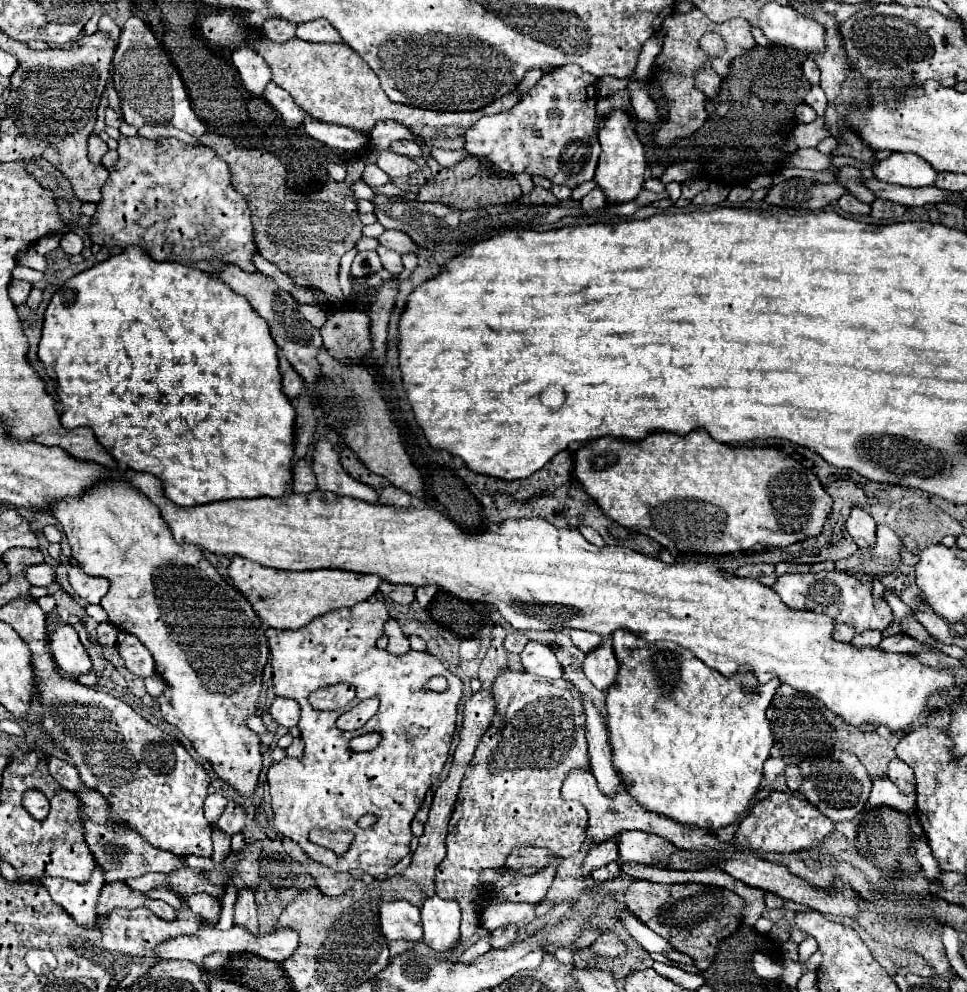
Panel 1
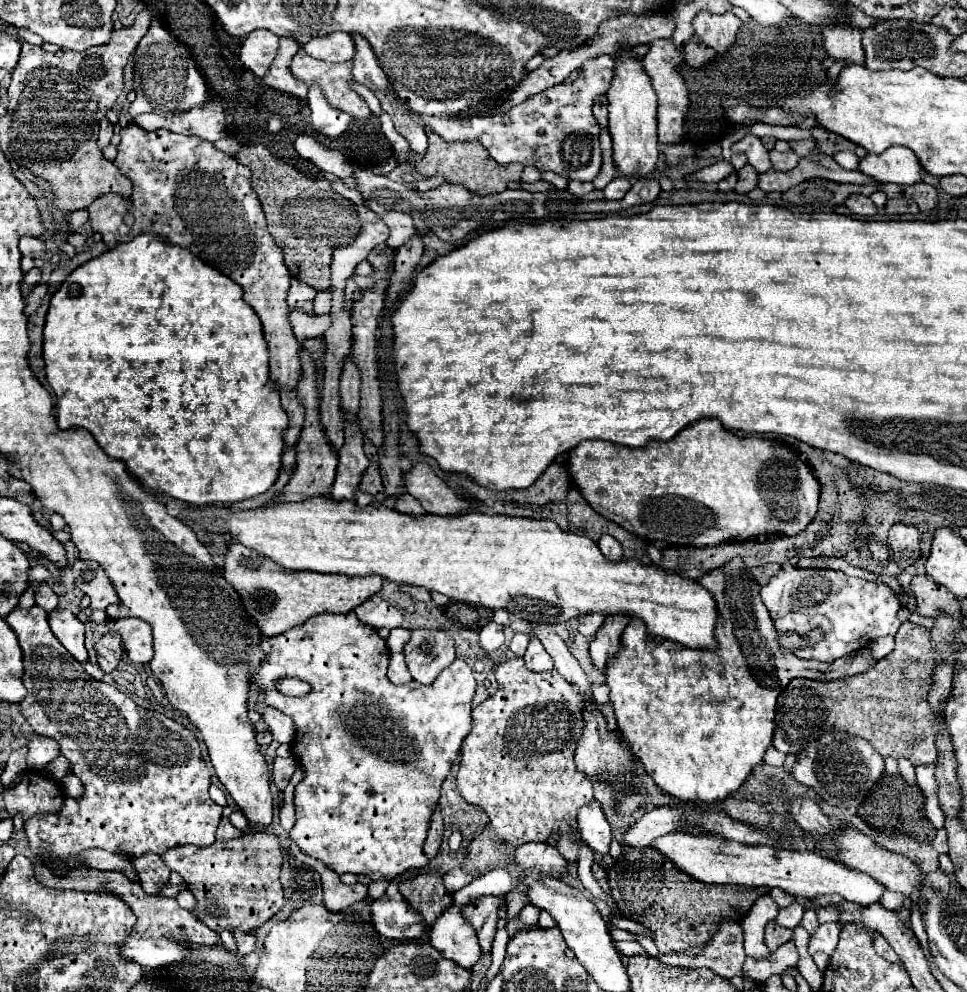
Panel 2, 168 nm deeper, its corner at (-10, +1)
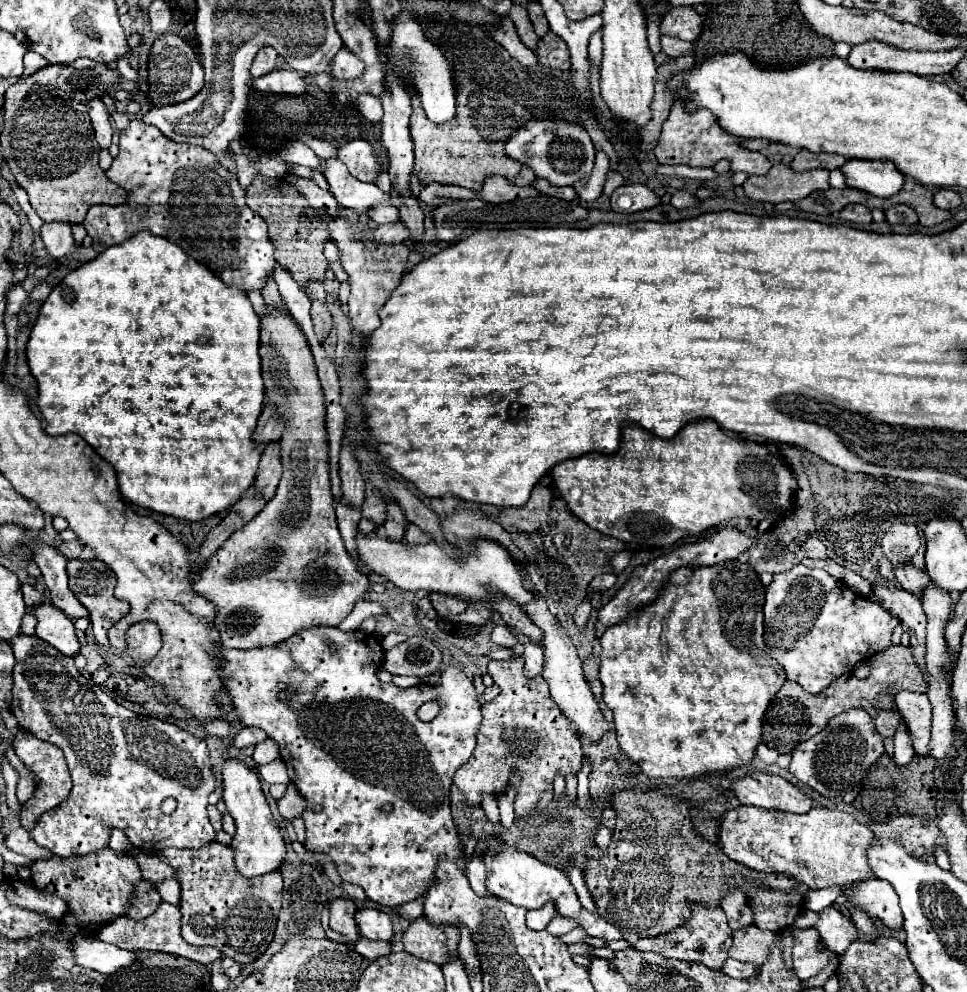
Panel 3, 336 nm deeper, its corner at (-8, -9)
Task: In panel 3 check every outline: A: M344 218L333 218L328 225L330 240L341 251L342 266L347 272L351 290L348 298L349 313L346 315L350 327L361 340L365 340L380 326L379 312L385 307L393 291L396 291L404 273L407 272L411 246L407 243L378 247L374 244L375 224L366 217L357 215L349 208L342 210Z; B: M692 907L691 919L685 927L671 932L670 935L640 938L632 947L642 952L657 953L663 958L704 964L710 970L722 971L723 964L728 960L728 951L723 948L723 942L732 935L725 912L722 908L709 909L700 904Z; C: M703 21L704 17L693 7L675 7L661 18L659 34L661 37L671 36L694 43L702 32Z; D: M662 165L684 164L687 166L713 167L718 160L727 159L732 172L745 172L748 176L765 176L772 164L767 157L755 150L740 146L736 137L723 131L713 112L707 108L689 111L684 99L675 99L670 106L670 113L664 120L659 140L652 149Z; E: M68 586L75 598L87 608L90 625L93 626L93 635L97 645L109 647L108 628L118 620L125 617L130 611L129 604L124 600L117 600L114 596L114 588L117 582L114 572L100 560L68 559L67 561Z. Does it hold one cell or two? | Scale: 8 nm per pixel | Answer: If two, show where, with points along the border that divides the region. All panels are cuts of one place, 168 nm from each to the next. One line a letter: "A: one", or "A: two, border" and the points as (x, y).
A: one
B: one
C: one
D: one
E: one

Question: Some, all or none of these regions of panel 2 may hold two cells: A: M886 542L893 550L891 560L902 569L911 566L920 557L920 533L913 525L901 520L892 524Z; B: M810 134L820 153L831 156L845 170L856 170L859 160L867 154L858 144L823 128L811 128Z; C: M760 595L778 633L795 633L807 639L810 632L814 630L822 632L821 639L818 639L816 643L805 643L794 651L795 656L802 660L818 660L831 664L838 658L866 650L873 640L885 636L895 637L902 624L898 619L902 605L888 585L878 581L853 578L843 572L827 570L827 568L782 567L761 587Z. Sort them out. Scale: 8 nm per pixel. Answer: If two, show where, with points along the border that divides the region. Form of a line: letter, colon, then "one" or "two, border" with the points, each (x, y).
A: one
B: two, border (832, 157), (839, 151), (850, 150), (860, 158)
C: one

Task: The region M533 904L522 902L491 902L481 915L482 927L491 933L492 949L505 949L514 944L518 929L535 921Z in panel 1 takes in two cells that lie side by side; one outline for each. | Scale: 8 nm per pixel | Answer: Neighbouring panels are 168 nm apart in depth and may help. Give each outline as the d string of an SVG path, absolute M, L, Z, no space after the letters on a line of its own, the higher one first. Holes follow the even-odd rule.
M491 902L483 910L481 924L490 932L510 924L522 928L535 921L535 909L533 904L522 902Z
M506 925L495 929L491 933L491 947L492 949L505 949L514 944L518 936L518 929L516 925Z

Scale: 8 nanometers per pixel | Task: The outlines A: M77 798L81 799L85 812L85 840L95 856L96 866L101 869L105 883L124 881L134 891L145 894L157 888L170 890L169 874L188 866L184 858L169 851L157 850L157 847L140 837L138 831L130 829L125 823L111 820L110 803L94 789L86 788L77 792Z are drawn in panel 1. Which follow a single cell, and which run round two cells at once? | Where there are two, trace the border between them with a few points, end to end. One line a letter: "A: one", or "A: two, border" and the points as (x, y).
A: two, border (168, 874), (161, 871), (146, 872), (141, 876), (129, 878), (126, 882)

